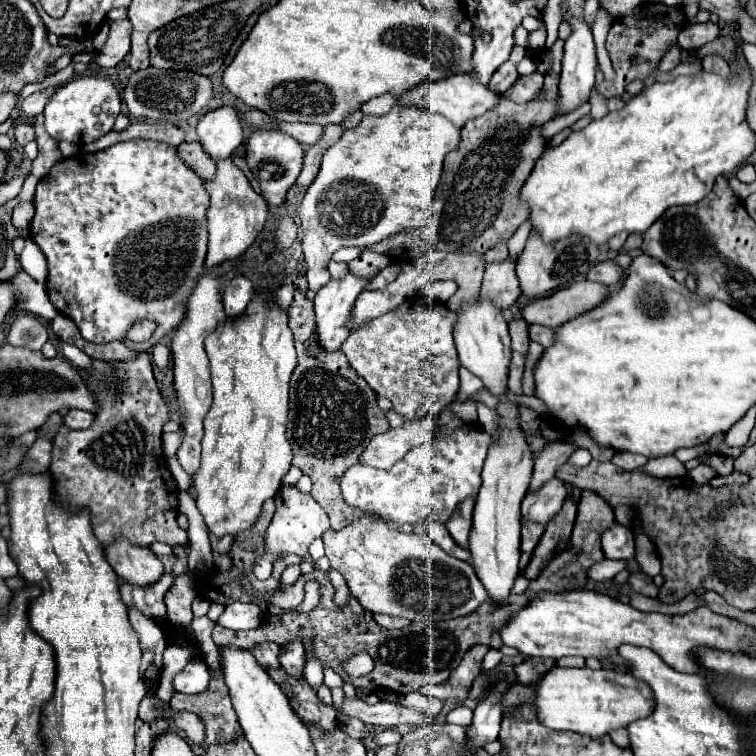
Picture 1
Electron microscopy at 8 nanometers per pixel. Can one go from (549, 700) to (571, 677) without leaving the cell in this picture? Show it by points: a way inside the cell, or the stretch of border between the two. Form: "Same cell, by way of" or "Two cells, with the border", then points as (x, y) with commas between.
Same cell, by way of (559, 688)

